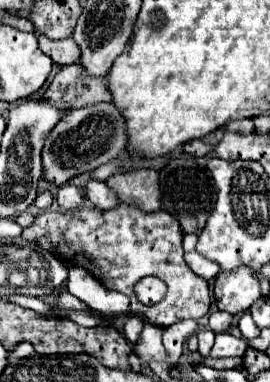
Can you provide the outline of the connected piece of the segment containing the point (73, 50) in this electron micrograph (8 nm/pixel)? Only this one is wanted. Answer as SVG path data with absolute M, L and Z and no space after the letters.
M38 35L38 43L40 43L40 49L58 65L58 67L64 67L64 65L72 65L72 63L78 63L80 61L80 47L76 45L76 41L72 37L68 39L48 39L44 35Z

